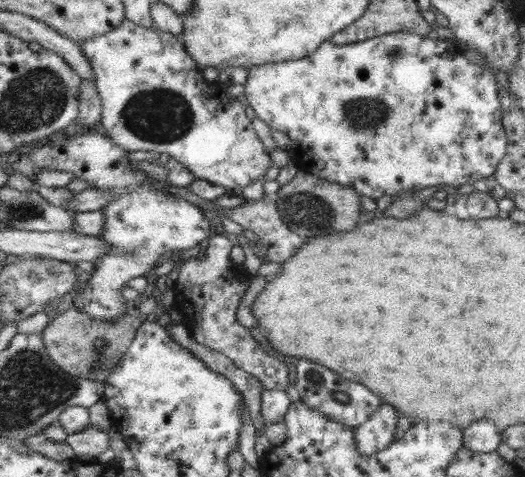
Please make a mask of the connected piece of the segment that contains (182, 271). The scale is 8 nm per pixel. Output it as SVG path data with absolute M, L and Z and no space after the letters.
M225 233L210 237L204 258L190 258L177 266L177 280L174 283L176 303L184 316L185 323L194 335L194 339L214 351L227 355L240 369L261 379L266 390L284 391L289 389L290 369L286 363L274 355L268 355L262 345L250 336L248 327L239 322L239 307L250 287L248 269L244 265L232 263L230 249L237 242Z

